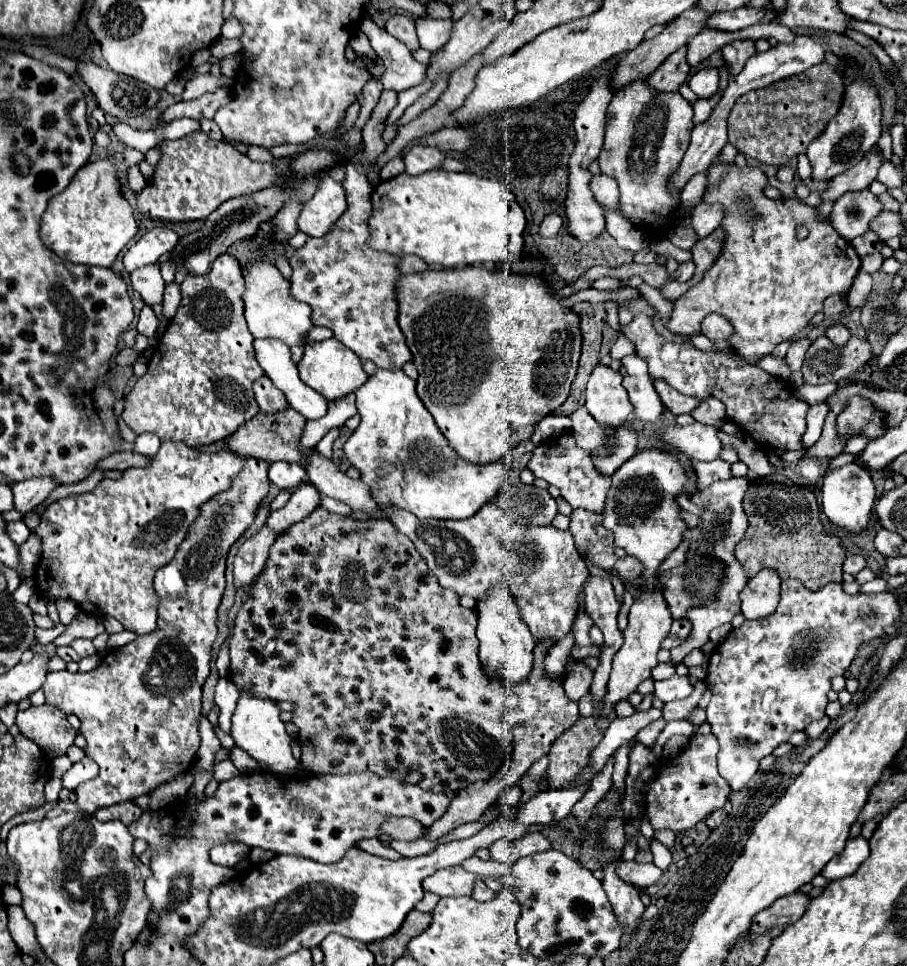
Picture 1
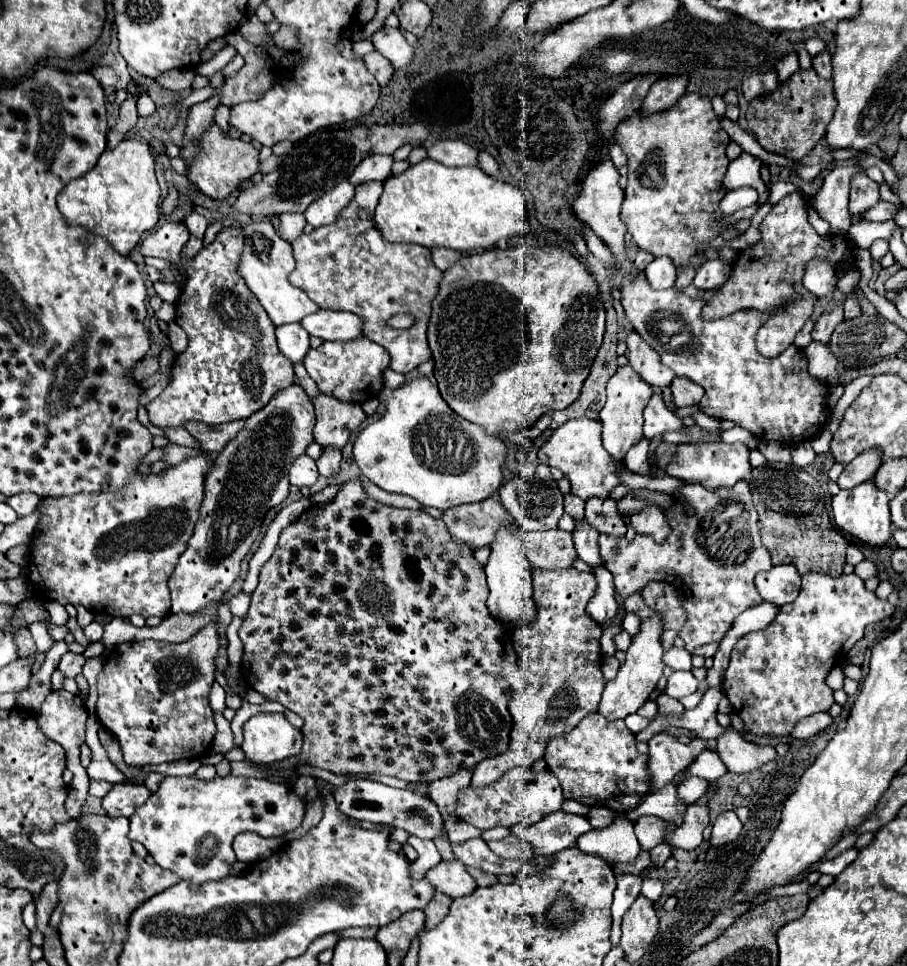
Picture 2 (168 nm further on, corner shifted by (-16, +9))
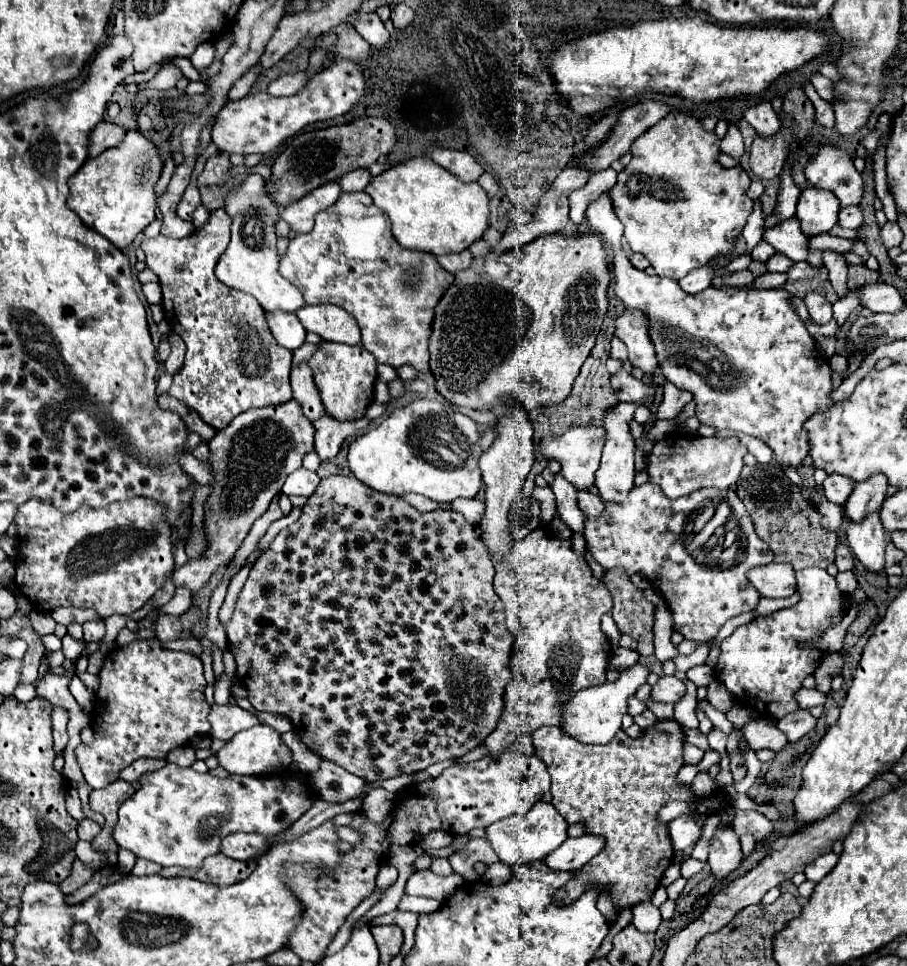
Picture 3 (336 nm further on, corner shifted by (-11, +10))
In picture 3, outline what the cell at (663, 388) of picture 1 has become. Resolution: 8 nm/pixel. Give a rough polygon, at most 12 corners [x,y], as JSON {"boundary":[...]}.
{"boundary":[[663,385],[657,419],[675,419],[691,393]]}

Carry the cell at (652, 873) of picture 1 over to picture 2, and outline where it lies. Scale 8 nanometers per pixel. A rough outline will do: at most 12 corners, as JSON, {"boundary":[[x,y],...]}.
{"boundary":[[618,816],[612,826],[580,836],[582,852],[606,862],[636,862],[640,842],[634,822]]}

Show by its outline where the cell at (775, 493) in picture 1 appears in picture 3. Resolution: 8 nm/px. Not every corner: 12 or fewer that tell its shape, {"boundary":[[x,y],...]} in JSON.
{"boundary":[[777,463],[735,493],[775,561],[827,569],[837,535]]}

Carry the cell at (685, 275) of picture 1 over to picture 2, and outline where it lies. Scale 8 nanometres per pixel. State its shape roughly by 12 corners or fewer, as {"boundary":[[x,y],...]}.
{"boundary":[[706,260],[696,268],[694,286],[712,290],[726,282],[730,264]]}

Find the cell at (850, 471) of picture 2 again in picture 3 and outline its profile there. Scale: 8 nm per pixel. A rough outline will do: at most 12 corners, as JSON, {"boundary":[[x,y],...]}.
{"boundary":[[837,475],[823,481],[825,499],[843,505],[853,491],[853,481]]}

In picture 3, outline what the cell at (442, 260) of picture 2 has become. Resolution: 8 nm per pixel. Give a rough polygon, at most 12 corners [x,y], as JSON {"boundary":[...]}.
{"boundary":[[461,253],[437,257],[439,265],[457,273],[471,265],[471,253]]}

